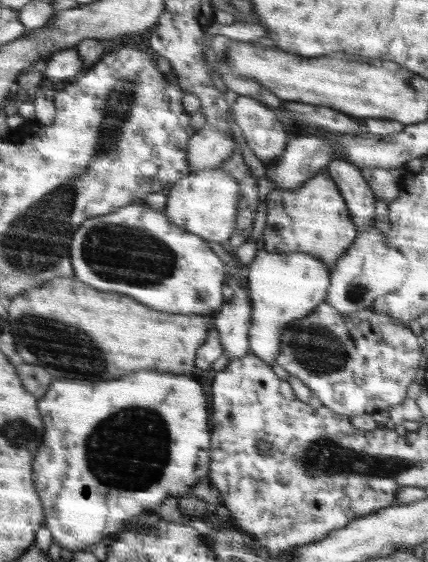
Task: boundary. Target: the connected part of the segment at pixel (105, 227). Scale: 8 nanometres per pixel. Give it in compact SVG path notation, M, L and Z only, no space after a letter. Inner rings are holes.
M128 205L113 213L89 218L73 234L70 260L74 276L88 286L104 292L124 292L154 310L164 313L207 316L219 310L226 302L222 286L228 283L229 275L224 263L210 248L208 241L192 231L184 230L163 212L155 212L148 205Z

